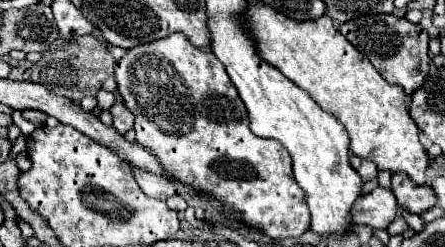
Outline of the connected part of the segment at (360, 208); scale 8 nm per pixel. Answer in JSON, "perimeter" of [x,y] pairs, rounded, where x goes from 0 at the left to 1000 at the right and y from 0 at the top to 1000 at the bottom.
{"perimeter":[[[847,757],[843,773],[811,789],[802,806],[789,870],[798,911],[834,911],[834,919],[870,927],[874,903],[897,870],[897,830],[874,765]]]}

